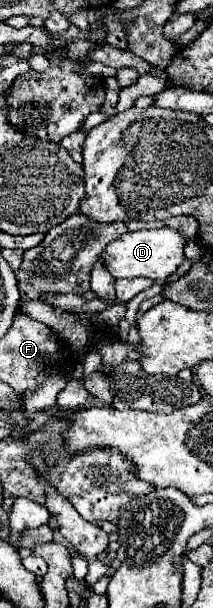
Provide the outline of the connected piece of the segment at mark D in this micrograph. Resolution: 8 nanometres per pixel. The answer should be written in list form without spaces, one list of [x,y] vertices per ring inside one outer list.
[[[173,227],[129,231],[107,245],[107,249],[101,253],[101,261],[105,263],[105,267],[111,271],[111,275],[115,279],[149,277],[149,279],[161,283],[169,275],[173,275],[177,271],[177,267],[187,259],[185,245],[187,245],[187,239],[183,239],[183,235]]]

